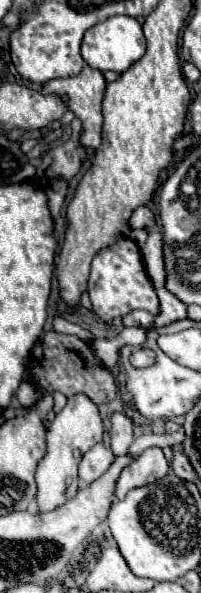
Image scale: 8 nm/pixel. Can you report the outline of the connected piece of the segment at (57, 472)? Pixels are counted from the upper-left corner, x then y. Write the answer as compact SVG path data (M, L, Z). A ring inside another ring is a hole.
M86 394L70 396L66 406L56 414L54 422L48 426L48 436L46 436L48 452L36 470L40 512L62 506L76 492L74 480L78 480L78 462L82 454L90 450L90 446L102 442L102 432L104 432L104 426L102 426L102 416L98 406Z

